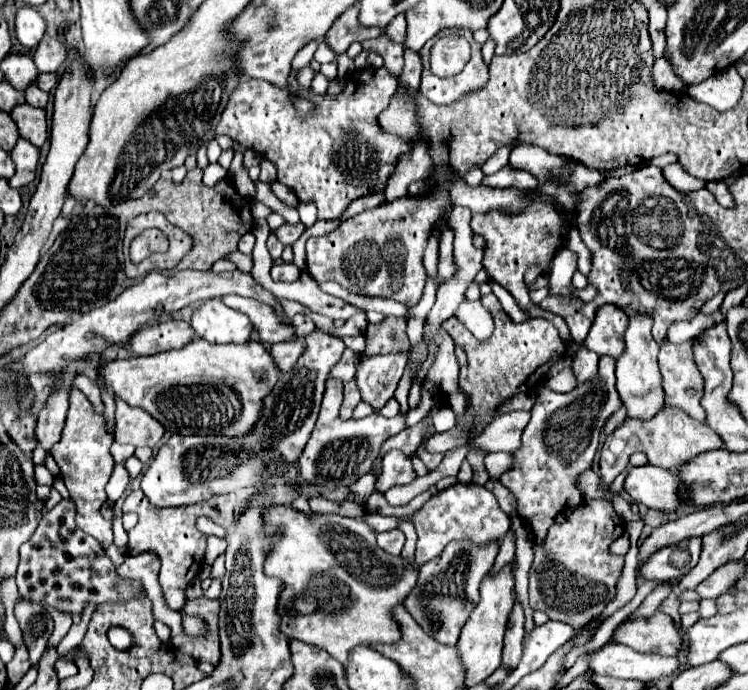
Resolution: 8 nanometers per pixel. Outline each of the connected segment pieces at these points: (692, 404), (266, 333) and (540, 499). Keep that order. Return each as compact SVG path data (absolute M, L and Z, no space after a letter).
M691 341L681 345L663 343L659 351L659 369L665 391L665 405L679 407L693 419L705 423L705 409L701 407L703 379L693 363Z
M225 295L221 297L221 301L225 305L229 305L231 309L237 309L241 313L245 313L249 317L249 321L253 323L255 331L259 333L261 343L265 345L273 345L273 343L281 343L281 341L291 341L295 331L291 323L281 321L273 307L255 301L255 299L247 299L247 297L239 297L239 295Z
M603 355L599 359L599 373L587 381L579 383L569 393L555 393L549 387L541 387L537 393L537 401L531 409L531 421L523 431L523 445L521 451L515 453L515 467L501 475L501 483L509 487L519 503L519 515L531 525L535 533L535 541L541 545L545 539L545 533L555 523L555 517L565 511L569 499L581 499L581 493L575 487L577 475L585 469L591 469L593 457L599 445L599 435L603 433L603 427L607 419L621 409L621 399L615 389L615 359L609 355Z

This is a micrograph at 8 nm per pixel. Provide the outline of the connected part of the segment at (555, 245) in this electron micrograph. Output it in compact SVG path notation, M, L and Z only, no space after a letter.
M529 201L527 211L521 215L503 215L503 213L495 213L495 211L489 211L483 215L477 213L477 215L473 215L470 226L473 227L475 233L483 235L487 241L483 267L489 273L491 281L505 287L517 299L517 303L533 318L535 315L530 309L533 307L528 306L530 302L527 302L527 287L523 287L523 275L529 265L539 265L543 269L543 273L551 271L551 257L565 243L567 223L563 221L563 217L549 203Z

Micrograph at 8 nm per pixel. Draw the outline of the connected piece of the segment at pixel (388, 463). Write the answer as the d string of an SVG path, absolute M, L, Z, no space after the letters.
M393 449L383 459L383 473L377 483L391 483L389 487L393 487L399 483L411 483L411 481L415 481L415 477L417 475L411 467L411 459L405 457L401 451Z

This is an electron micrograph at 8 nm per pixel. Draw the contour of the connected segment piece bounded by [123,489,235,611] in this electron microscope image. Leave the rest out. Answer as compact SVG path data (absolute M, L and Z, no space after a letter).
M135 489L127 495L123 503L123 511L135 511L139 515L137 525L127 533L127 555L141 555L141 553L155 553L161 559L159 569L159 585L163 589L165 603L173 611L181 611L185 605L185 589L191 583L191 579L197 577L199 567L205 557L207 537L197 531L195 519L205 517L219 517L221 527L231 527L233 523L233 507L235 507L235 495L219 495L211 497L209 501L201 501L195 505L183 505L183 507L155 507L149 503L149 499L143 495L141 489Z

